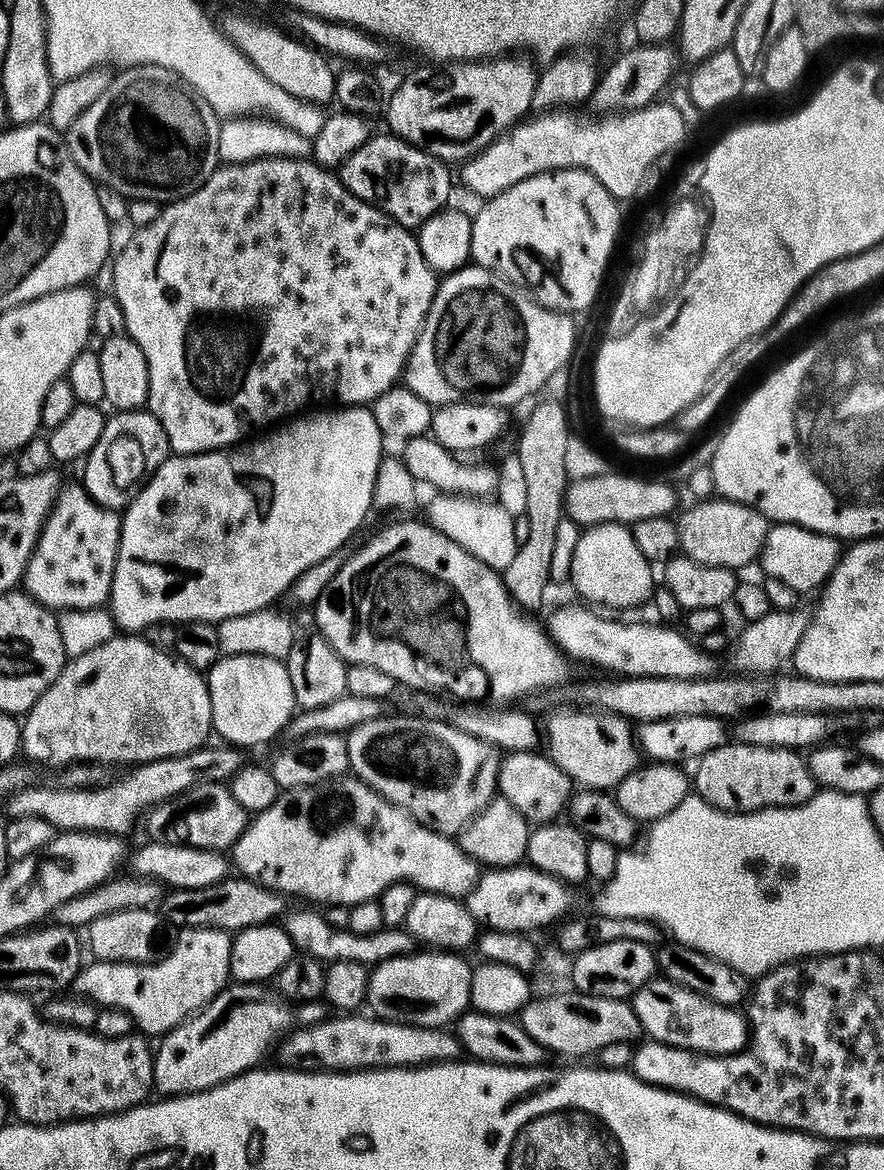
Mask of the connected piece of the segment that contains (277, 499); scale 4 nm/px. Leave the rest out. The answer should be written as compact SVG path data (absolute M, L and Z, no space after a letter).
M336 406L331 410L312 410L299 418L289 419L273 427L269 432L272 432L269 436L264 436L253 444L241 443L235 450L200 452L197 456L169 455L168 459L163 460L158 466L156 473L144 481L140 493L129 502L127 508L123 509L120 521L120 549L114 566L114 582L110 597L110 611L117 629L128 634L136 634L152 624L194 620L219 622L247 612L261 612L263 608L275 605L275 600L279 596L283 597L289 586L302 573L310 570L310 566L322 562L322 558L345 547L343 544L355 534L356 527L363 522L364 515L372 508L376 475L380 472L380 462L386 452L386 440L380 435L378 422L374 422L371 407Z

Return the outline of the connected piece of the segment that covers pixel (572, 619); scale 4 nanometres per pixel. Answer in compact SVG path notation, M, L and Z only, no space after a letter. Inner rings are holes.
M575 603L558 609L549 618L548 624L546 620L546 631L552 637L553 644L573 661L585 660L588 664L609 668L612 671L609 673L619 674L624 678L661 676L679 680L699 680L711 677L717 671L717 657L711 652L705 652L699 643L691 644L692 640L683 631L680 633L672 629L675 627L665 626L660 622L623 624L620 620L607 620L606 617L599 616L604 614L583 603Z

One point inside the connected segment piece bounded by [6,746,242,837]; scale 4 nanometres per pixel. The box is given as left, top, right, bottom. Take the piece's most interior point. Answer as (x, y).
(112, 808)

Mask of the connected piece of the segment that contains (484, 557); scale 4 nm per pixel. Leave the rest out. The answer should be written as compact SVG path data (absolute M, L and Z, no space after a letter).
M436 494L428 504L427 519L433 528L446 534L446 538L458 542L462 550L478 558L478 562L502 570L510 566L510 562L514 562L517 549L514 538L515 515L508 513L502 505L495 504L494 501L492 498Z

